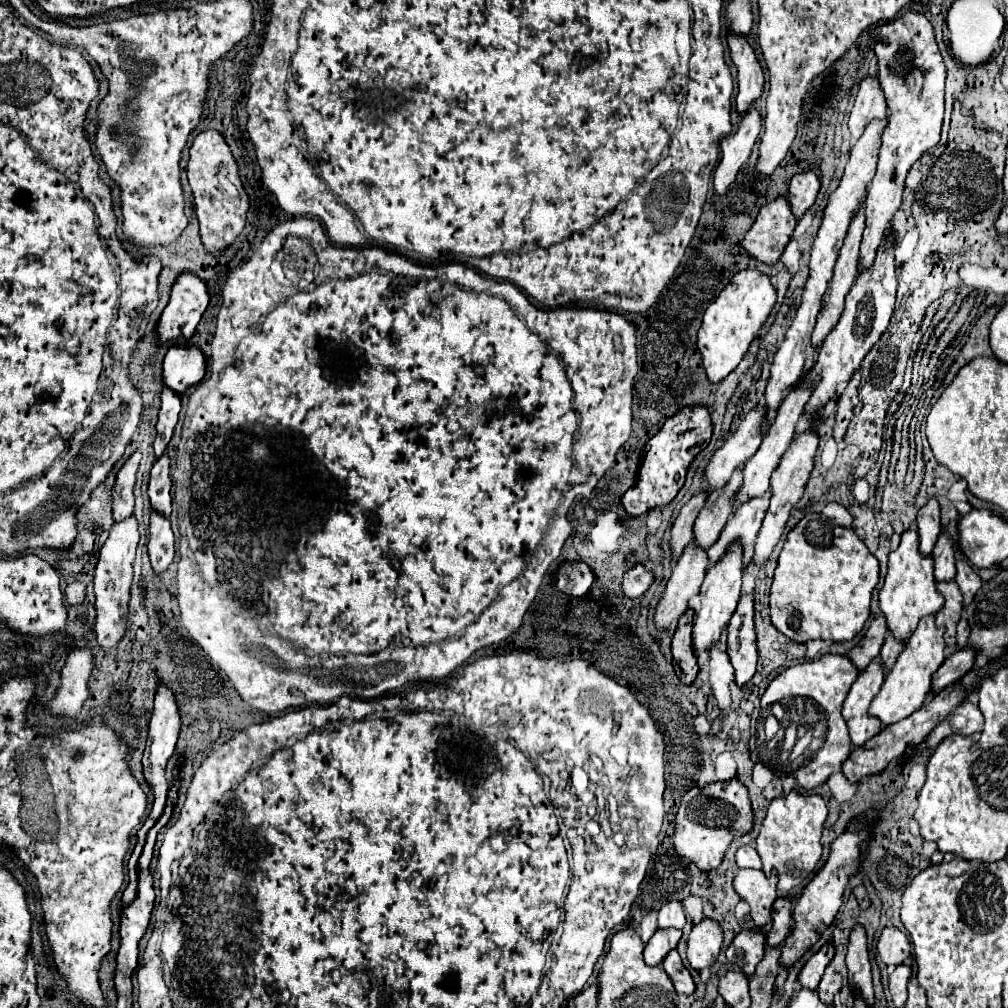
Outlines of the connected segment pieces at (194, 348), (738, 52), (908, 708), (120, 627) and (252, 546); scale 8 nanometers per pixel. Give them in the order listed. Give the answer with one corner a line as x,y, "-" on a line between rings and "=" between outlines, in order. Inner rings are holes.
197,344
171,346
163,360
163,380
175,392
185,392
205,376
205,356
=
729,36
729,56
731,62
737,66
737,98
735,108
739,116
749,112
749,108
757,102
763,94
763,68
749,46
747,38
743,36
=
925,616
919,622
919,626
913,632
913,636
909,638
905,650
899,654
893,670
887,674
879,694
871,702
869,716
879,718
881,724
889,726
889,724
895,724
895,722
911,716
915,710
919,710
923,706
923,702
927,700
927,696
931,692
931,678
945,660
947,646
943,642
943,634
945,634
945,628
937,628
933,616
=
135,516
115,522
109,530
109,538
103,544
99,560
97,560
95,578
93,578
93,588
95,588
95,596
97,596
95,636
103,648
117,646
125,634
125,622
127,622
127,612
129,612
127,602
129,602
129,590
131,590
131,580
133,580
133,562
135,562
137,542
139,542
139,530
137,530
=
295,218
277,224
265,236
255,254
227,276
225,284
221,286
221,296
223,304
217,316
217,330
211,342
211,376
209,380
205,380
205,384
197,384
195,392
191,394
191,422
187,418
183,424
183,436
177,450
177,466
173,470
173,498
183,510
181,526
185,542
185,548
179,548
177,602
181,610
181,622
187,628
189,636
205,650
205,654
213,658
215,664
219,664
219,668
227,674
239,696
249,706
269,714
283,712
287,708
329,704
341,696
367,696
367,690
369,698
379,698
381,694
413,680
443,678
451,674
457,666
467,662
467,658
475,650
497,644
511,636
521,626
523,614
531,606
547,568
559,558
563,544
571,534
571,524
567,520
567,510
571,502
577,496
591,495
603,474
613,466
617,450
629,440
633,420
633,378
639,370
635,326
629,324
621,314
609,310
541,310
533,306
527,296
511,282
481,276
465,264
419,268
407,258
399,254
389,254
379,246
339,248
327,242
323,226
311,218
-
289,234
307,236
311,248
319,258
319,284
313,290
295,290
291,286
281,286
269,270
275,252
281,248
285,236
-
401,276
441,278
447,282
413,280

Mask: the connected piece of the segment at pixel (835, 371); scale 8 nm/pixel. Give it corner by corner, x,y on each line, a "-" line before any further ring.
885,236
885,240
881,242
881,248
877,250
873,266
859,270
859,276
857,276
853,288
849,290
849,296
845,298
845,310
841,314
841,320
837,322
833,332
829,332
829,336
823,340
819,358
813,366
813,370
809,372
809,376
819,376
821,382
815,386
811,398
805,406
807,418
811,418
815,414
815,410
819,410
819,406
827,404
829,400
833,400
837,396
837,388
841,384
847,384
847,380
851,380
853,372
859,368
865,354
887,330
889,318
895,308
895,292
897,292
893,246
895,246
893,238

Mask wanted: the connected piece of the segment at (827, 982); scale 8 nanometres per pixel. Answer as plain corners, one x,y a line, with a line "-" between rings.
829,964
823,978
821,978
821,982
819,982
819,986
817,986
817,994
819,994
821,1002
831,1004
839,990
841,990
841,974
835,972
835,968

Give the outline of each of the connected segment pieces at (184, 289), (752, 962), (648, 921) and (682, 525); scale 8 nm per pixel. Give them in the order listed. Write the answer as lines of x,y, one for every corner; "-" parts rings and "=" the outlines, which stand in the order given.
183,272
171,288
171,300
157,324
159,344
167,340
189,340
209,304
205,280
193,272
=
743,930
735,936
731,946
727,948
727,960
745,972
745,976
753,976
755,966
763,960
765,936
753,930
=
649,912
643,920
641,920
641,926
639,926
639,934
641,934
641,940
643,942
649,942
649,938
655,934
657,930
657,912
=
699,490
693,494
693,498
681,508
679,516
675,518
673,526
671,526
671,552
673,552
673,560
677,560
683,552
683,548
693,540
693,522
697,518
697,514
701,512
703,504
707,500
707,492

